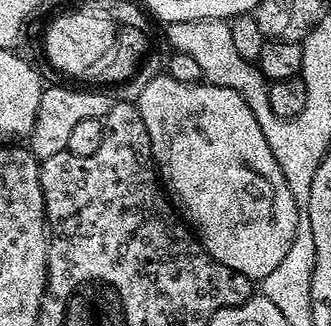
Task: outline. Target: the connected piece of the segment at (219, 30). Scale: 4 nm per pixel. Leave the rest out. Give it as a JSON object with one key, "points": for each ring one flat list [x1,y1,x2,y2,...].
{"points":[[183,20,177,24,167,25,166,31,168,31,169,42,173,44,171,47,177,52,194,58,194,62,198,62,200,67,201,77,207,83,229,88,242,97,247,97,248,92,265,91,264,77,256,70,248,72,249,61,243,60,238,50,234,50,227,23,219,20]]}

